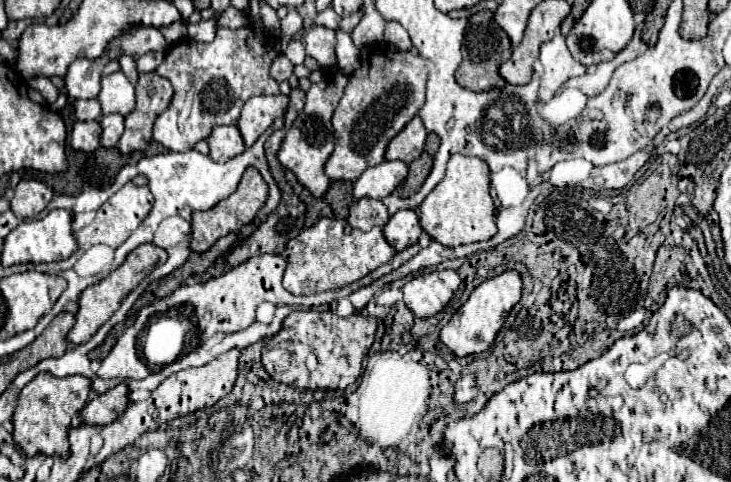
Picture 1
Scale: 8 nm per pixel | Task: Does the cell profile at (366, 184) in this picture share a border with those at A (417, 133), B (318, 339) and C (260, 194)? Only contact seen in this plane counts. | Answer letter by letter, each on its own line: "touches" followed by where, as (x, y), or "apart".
A: touches (398, 159)
B: apart
C: apart

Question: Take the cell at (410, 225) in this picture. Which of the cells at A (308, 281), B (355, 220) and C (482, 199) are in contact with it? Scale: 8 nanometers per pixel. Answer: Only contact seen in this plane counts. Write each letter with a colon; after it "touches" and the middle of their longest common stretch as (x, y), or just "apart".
A: touches (387, 241)
B: touches (387, 221)
C: touches (419, 220)

